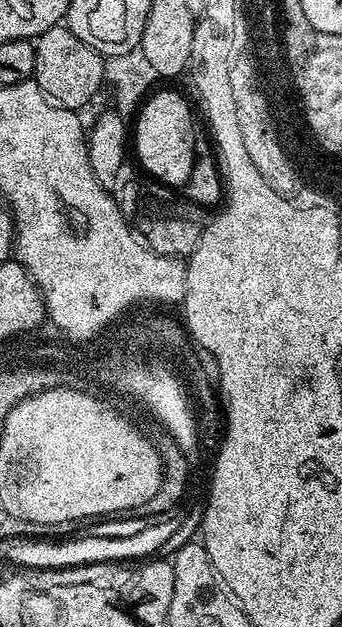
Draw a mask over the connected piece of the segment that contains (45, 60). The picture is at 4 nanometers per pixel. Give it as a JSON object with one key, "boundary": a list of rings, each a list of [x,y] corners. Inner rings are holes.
{"boundary":[[[59,23],[52,26],[48,31],[44,31],[34,41],[36,51],[36,67],[32,80],[46,92],[47,97],[56,105],[62,105],[65,109],[82,111],[82,108],[93,99],[98,93],[98,88],[103,88],[105,75],[105,60],[101,53],[98,53],[84,39],[80,39],[65,24]]]}

